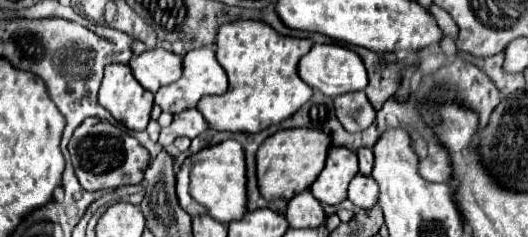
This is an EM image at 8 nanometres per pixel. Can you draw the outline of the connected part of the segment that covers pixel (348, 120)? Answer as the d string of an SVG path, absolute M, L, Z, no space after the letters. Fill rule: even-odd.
M364 91L338 95L334 99L334 109L336 109L336 117L340 119L344 129L352 131L352 133L364 131L366 127L370 127L376 117L376 111L370 105L370 101L366 99Z

